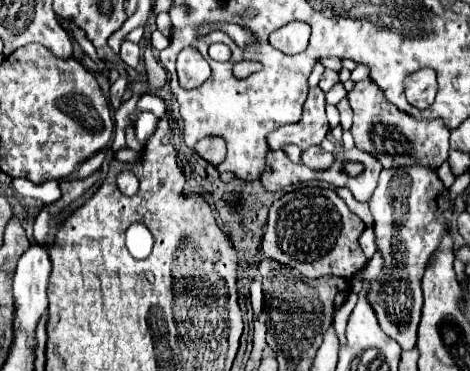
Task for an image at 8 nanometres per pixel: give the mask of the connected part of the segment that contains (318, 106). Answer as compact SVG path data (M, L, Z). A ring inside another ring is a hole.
M312 87L304 103L302 119L294 125L286 125L268 133L266 141L270 149L280 149L288 143L294 143L304 151L310 145L320 145L326 133L328 133L328 121L324 111L324 93L320 87Z

